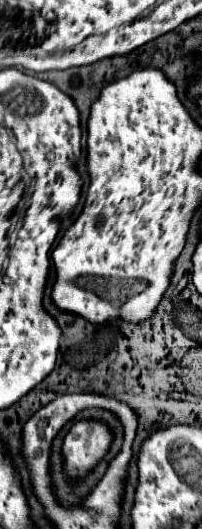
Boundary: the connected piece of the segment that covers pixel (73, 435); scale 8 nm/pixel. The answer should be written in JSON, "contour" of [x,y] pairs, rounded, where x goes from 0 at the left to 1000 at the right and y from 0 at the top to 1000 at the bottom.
{"contour":[[[376,796],[317,826],[327,894],[347,902],[426,898],[545,849],[554,819],[515,800]]]}

